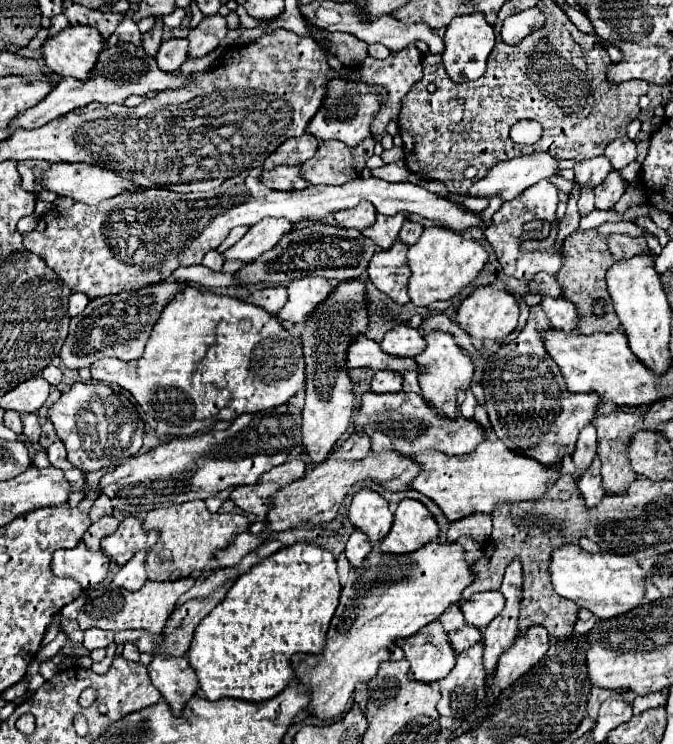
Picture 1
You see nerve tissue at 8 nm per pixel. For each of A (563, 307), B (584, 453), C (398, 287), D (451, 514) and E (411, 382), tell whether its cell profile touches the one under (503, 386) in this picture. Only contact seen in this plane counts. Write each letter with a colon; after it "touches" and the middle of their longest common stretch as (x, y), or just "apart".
A: touches (545, 314)
B: touches (578, 436)
C: apart
D: touches (525, 455)
E: apart

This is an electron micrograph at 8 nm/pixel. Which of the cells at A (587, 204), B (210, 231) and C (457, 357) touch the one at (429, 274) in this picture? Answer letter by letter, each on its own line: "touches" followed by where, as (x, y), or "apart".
A: apart
B: touches (454, 230)
C: apart

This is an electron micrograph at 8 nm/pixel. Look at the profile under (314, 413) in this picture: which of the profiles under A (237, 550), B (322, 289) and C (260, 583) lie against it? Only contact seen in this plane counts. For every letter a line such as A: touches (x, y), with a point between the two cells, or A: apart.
A: touches (319, 463)
B: touches (322, 302)
C: apart

